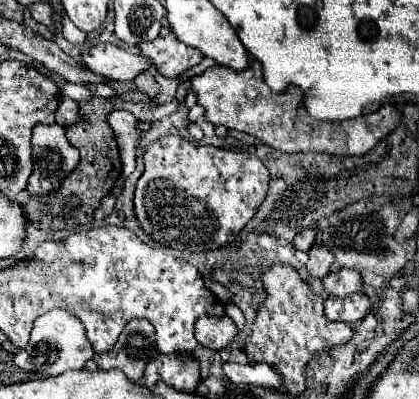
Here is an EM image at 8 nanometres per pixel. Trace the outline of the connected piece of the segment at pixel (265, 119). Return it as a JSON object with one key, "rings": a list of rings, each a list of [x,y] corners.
{"rings":[[[258,60],[250,62],[248,70],[236,72],[226,66],[212,66],[200,76],[192,78],[192,90],[198,94],[198,104],[206,108],[206,118],[214,126],[246,132],[280,152],[328,152],[338,156],[362,156],[374,148],[400,124],[400,110],[396,106],[382,106],[378,112],[358,116],[346,122],[320,122],[314,120],[302,102],[302,90],[290,86],[286,92],[272,92],[264,78]]]}

